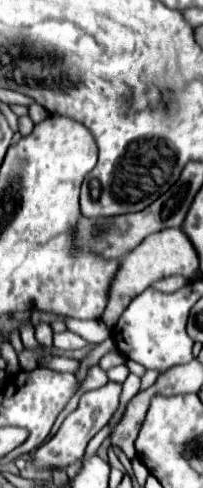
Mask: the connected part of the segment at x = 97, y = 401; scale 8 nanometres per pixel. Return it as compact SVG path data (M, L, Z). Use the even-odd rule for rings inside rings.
M108 382L106 386L102 386L98 390L92 390L92 392L82 394L78 408L62 422L60 430L46 444L42 444L36 450L36 454L34 454L36 466L38 468L54 468L54 466L56 468L66 468L72 462L80 460L82 454L84 454L84 450L86 450L86 444L90 442L90 438L94 438L94 434L98 430L102 430L102 426L106 426L108 420L110 420L110 416L114 416L114 412L118 410L120 392L122 392L122 384Z

